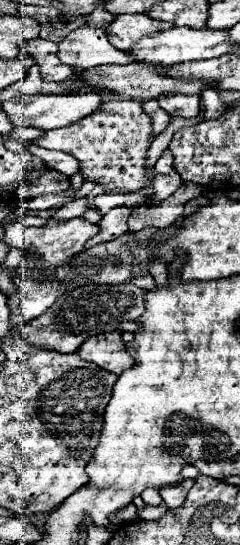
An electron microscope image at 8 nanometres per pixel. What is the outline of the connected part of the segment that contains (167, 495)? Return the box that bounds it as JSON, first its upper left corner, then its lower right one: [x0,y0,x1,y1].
[159,479,195,509]

